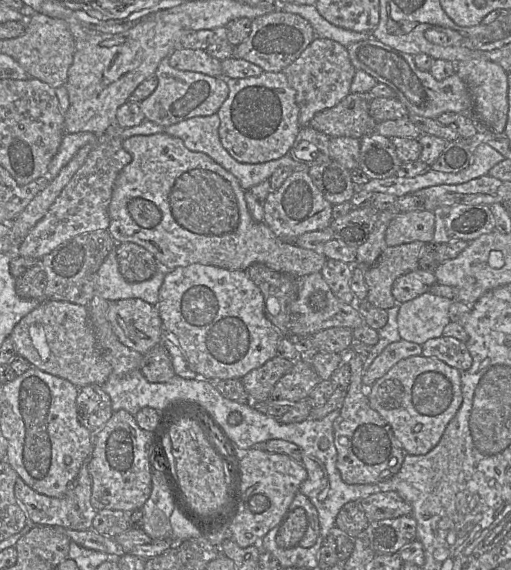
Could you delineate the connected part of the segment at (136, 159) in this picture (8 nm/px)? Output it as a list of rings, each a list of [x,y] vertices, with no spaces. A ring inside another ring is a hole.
[[[165,132],[156,133],[153,135],[132,136],[126,140],[123,140],[122,146],[131,155],[132,160],[120,171],[115,181],[111,201],[108,207],[110,223],[107,230],[116,244],[131,242],[144,247],[153,254],[159,265],[165,270],[172,270],[177,267],[184,267],[199,263],[229,270],[246,271],[252,264],[261,263],[275,271],[295,277],[302,277],[312,273],[321,272],[324,263],[327,260],[321,254],[321,252],[304,249],[295,245],[294,242],[280,239],[273,233],[273,231],[265,222],[256,221],[248,209],[245,199],[246,191],[241,187],[236,177],[206,154],[188,150],[181,139],[168,135]]]

